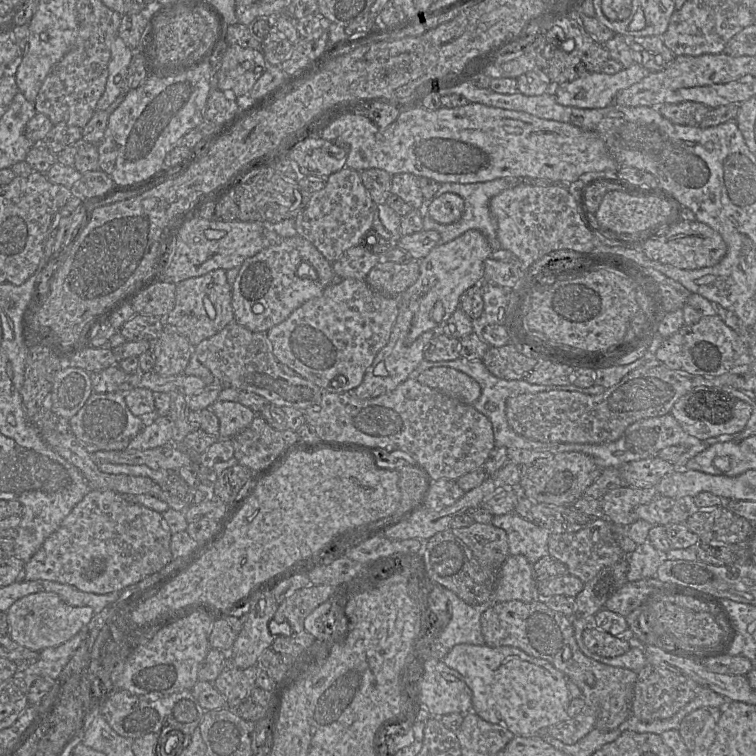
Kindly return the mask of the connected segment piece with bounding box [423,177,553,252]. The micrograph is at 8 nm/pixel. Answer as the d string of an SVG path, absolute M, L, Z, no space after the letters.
M505 177L505 178L499 178L488 182L472 183L472 184L442 183L440 184L439 189L436 192L435 196L438 197L444 193L455 193L460 197L462 197L464 200L463 215L459 221L452 224L447 224L447 225L437 223L429 215L427 215L423 218L423 230L437 231L441 236L440 244L446 244L458 238L459 236L463 235L465 232L469 230L478 230L488 240L489 244L492 247L492 252L496 251L501 247L497 236L497 224L489 208L490 200L494 196L500 194L501 192L511 188L515 188L520 184L551 185L553 183L542 182L541 180L534 180L531 178L524 178L524 177Z

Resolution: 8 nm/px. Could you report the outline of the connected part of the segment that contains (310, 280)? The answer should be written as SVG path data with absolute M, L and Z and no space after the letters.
M300 235L265 247L246 259L232 286L234 320L253 332L267 332L286 320L305 302L319 297L332 284L335 274L322 253Z

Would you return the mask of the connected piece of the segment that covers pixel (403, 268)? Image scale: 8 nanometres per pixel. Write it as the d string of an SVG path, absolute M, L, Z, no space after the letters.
M419 260L400 264L392 261L377 263L365 281L375 292L386 297L397 297L412 286L420 275Z

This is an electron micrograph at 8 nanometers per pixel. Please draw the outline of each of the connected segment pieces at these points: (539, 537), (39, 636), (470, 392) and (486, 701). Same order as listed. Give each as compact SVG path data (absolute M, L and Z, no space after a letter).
M515 512L494 516L491 524L507 534L509 555L523 555L533 565L549 554L551 531L538 526Z
M41 591L16 600L6 613L10 638L21 646L40 652L70 640L90 622L95 612L92 607L72 606L56 593Z
M445 366L424 370L417 381L468 405L476 402L481 395L481 387L473 378Z
M458 644L449 650L442 661L458 671L471 689L472 711L489 723L507 727L515 736L535 736L541 728L552 727L570 718L568 707L571 696L566 676L547 660L532 657L512 646Z

